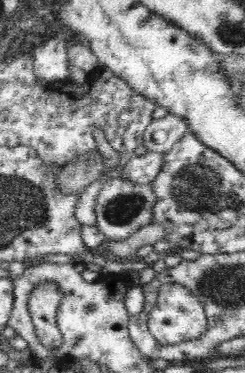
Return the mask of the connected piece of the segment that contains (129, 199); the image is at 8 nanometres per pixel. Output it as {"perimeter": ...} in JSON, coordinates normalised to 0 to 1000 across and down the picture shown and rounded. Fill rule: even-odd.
{"perimeter":[[[445,472],[396,525],[396,609],[429,627],[433,649],[502,646],[629,592],[633,520],[616,493],[543,493],[486,475]]]}

